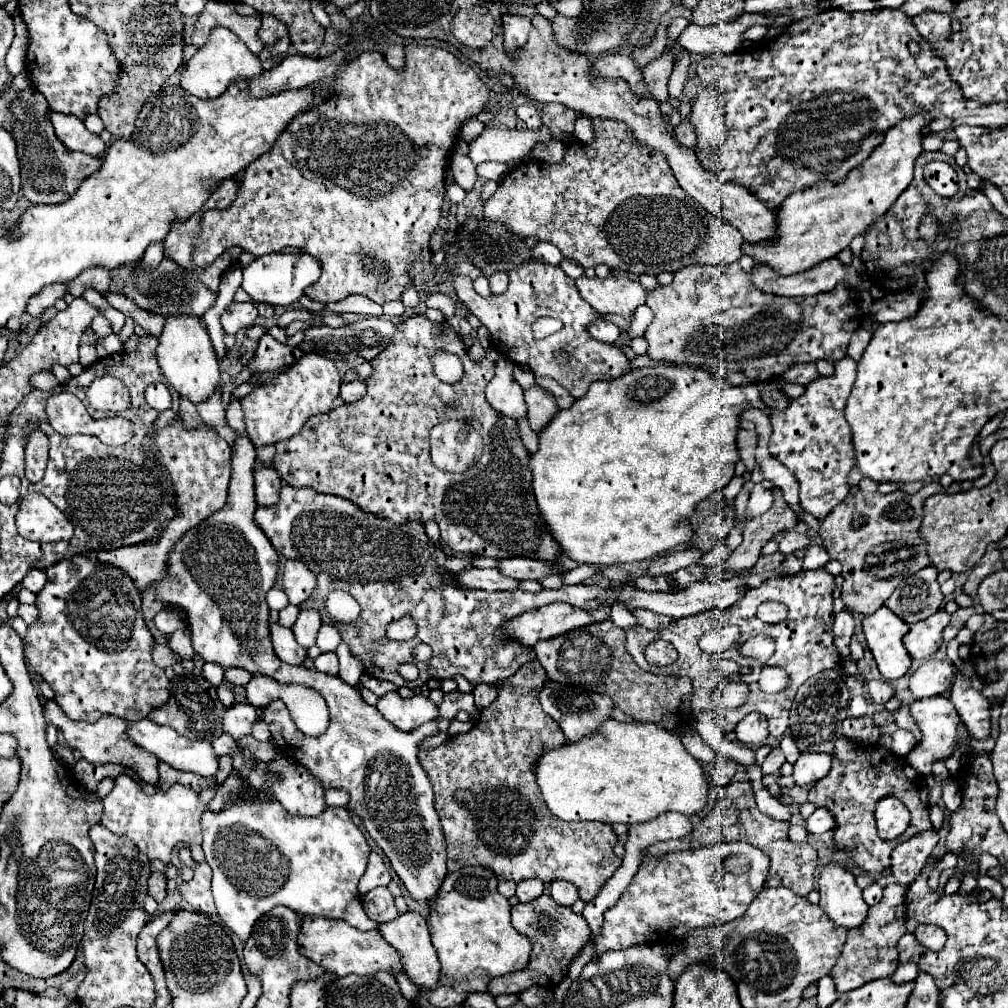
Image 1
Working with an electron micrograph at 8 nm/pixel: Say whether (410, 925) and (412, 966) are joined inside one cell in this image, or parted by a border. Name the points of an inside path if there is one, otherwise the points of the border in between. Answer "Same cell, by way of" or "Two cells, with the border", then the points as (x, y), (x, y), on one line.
Same cell, by way of (408, 946)

